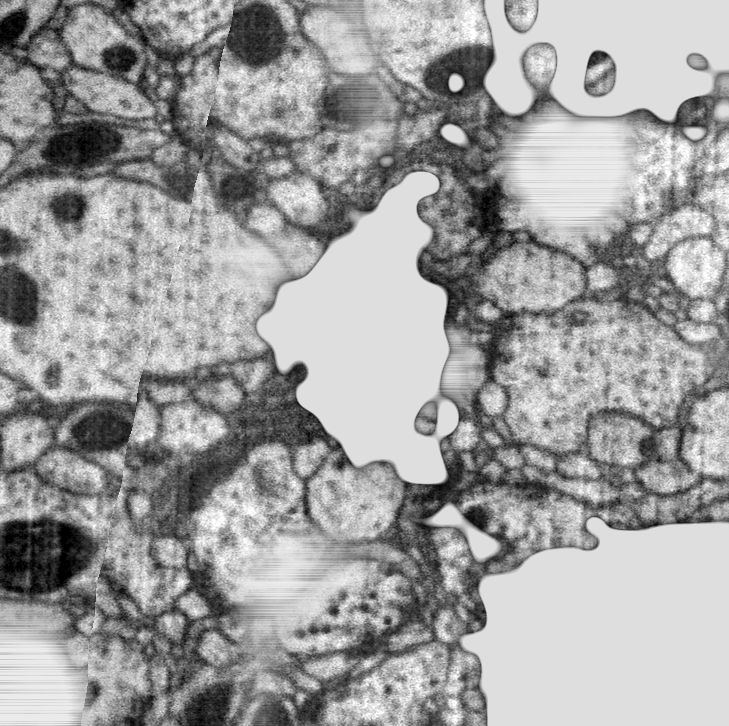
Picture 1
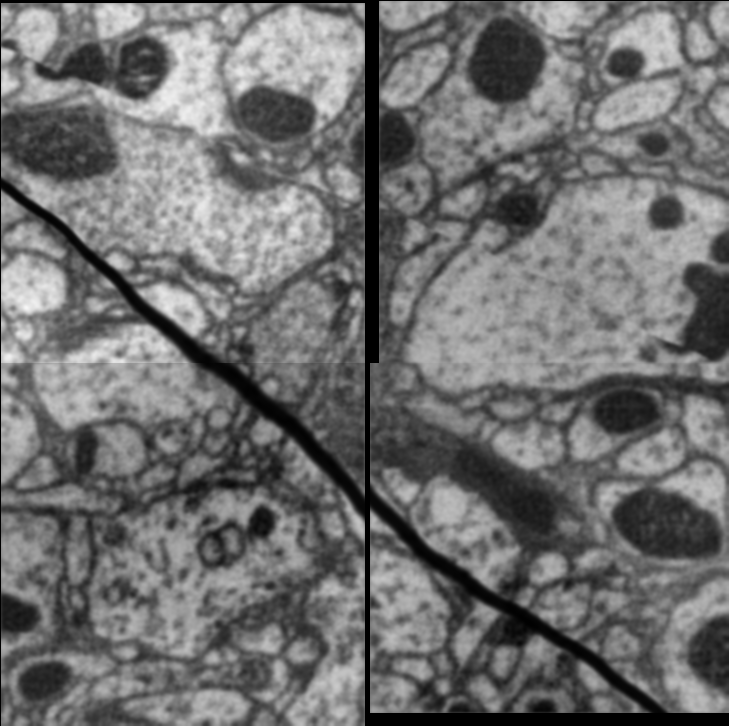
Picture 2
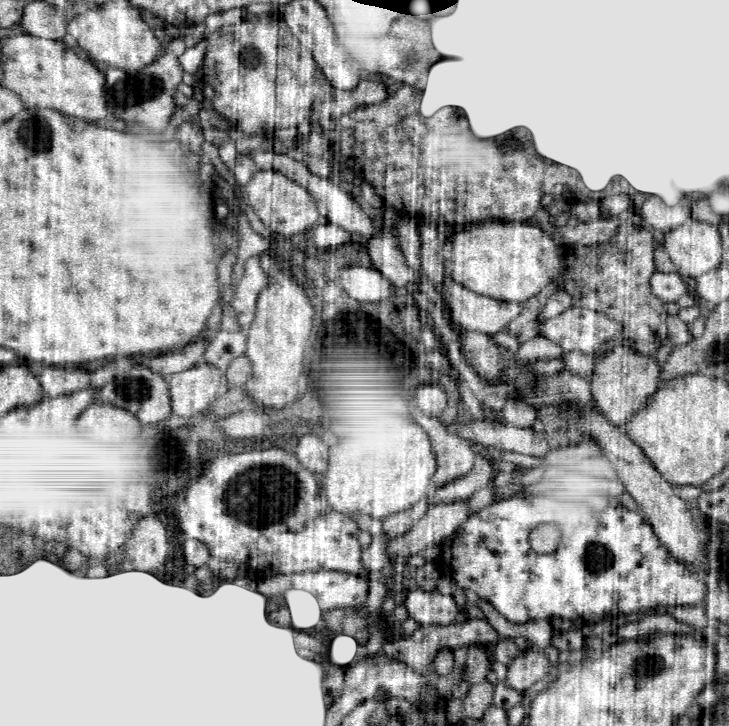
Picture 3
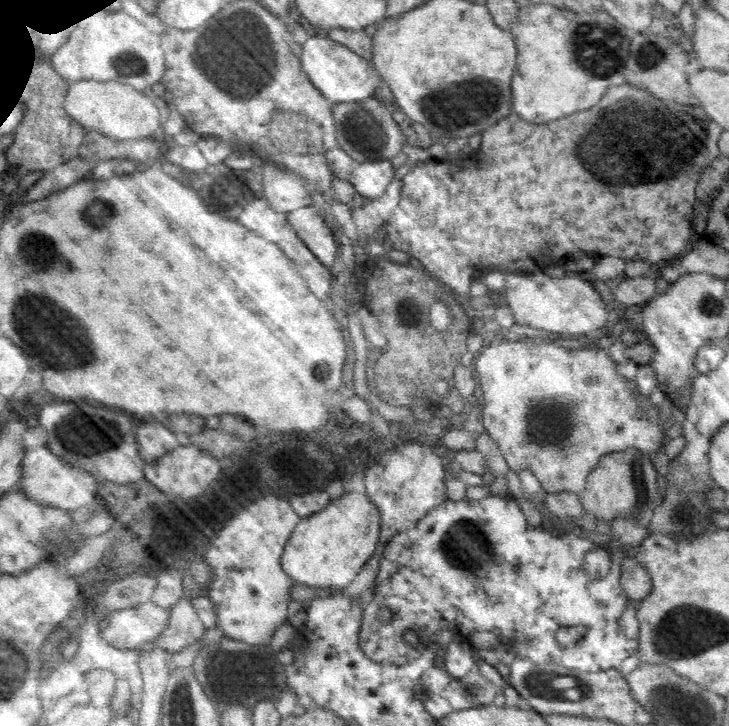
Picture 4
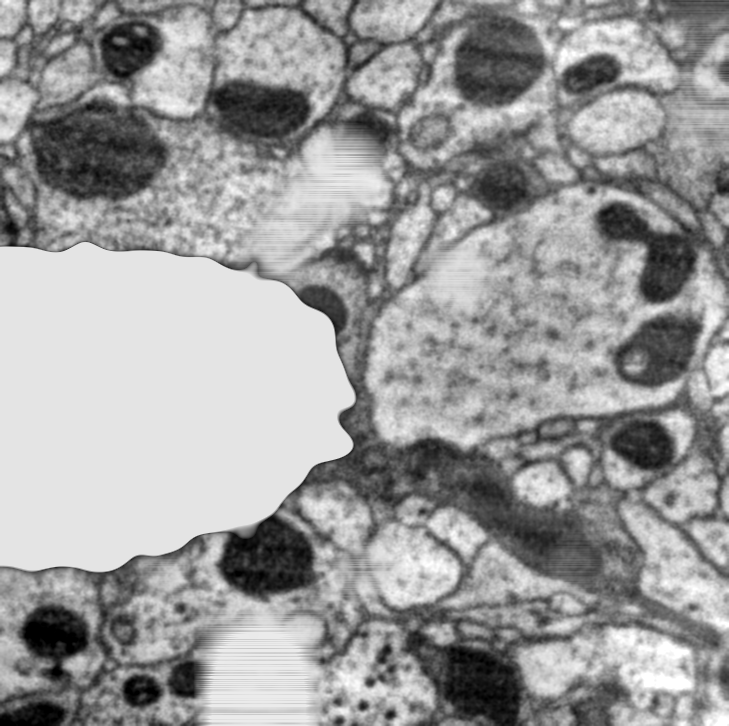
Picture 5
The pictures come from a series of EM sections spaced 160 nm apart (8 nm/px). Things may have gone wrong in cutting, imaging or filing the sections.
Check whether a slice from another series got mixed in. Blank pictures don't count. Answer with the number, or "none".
none

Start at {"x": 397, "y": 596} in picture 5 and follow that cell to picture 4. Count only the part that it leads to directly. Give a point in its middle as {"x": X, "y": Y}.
{"x": 328, "y": 550}

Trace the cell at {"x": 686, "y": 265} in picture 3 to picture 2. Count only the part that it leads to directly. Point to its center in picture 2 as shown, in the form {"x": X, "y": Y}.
{"x": 26, "y": 286}

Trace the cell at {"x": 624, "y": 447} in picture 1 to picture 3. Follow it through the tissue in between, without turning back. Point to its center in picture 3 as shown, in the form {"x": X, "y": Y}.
{"x": 622, "y": 382}

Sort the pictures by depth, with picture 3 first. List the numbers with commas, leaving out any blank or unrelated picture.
3, 1, 2, 4, 5

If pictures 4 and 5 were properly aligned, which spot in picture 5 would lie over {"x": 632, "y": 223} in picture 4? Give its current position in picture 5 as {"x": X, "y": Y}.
{"x": 96, "y": 223}

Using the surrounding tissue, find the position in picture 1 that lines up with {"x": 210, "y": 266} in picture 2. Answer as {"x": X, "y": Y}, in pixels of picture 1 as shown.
{"x": 499, "y": 238}

